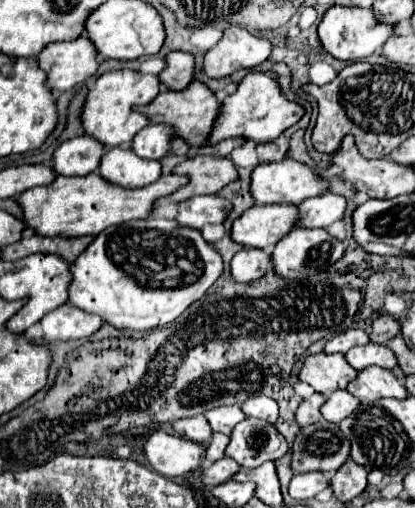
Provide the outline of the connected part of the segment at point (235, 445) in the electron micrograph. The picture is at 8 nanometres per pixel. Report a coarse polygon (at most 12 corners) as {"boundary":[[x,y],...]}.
{"boundary":[[270,422],[234,426],[226,456],[250,470],[282,458],[286,438]]}

